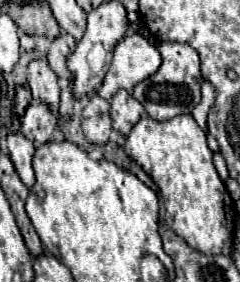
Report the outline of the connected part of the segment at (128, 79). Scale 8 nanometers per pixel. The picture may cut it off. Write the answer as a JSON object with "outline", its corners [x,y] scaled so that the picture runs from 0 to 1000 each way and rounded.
{"outline":[[[563,117],[513,131],[479,167],[471,223],[404,337],[463,358],[463,344],[496,316],[546,323],[579,287],[638,266],[663,245],[663,230],[671,230],[663,174],[629,160],[596,124]]]}

